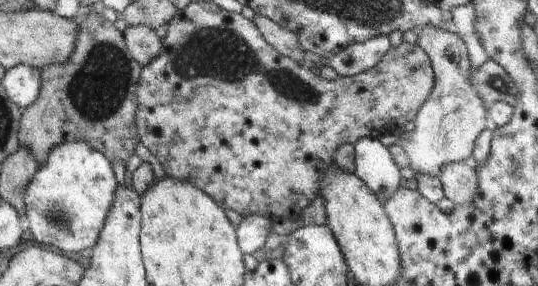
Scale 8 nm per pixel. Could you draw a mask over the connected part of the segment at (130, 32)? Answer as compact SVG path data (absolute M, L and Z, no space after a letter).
M146 25L128 26L124 31L130 55L140 66L147 65L163 49L162 39Z

